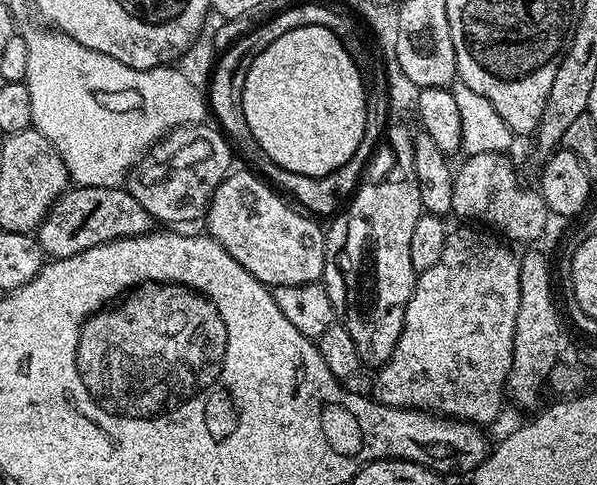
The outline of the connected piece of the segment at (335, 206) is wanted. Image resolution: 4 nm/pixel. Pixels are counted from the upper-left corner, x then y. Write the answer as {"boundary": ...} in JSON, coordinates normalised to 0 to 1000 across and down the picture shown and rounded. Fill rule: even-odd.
{"boundary":[[[451,41],[439,43],[437,49],[444,62],[451,62],[451,78],[444,78],[444,87],[437,87],[437,95],[400,95],[390,82],[382,89],[377,105],[372,101],[362,113],[355,153],[350,155],[347,167],[348,225],[353,229],[355,241],[357,235],[363,241],[362,258],[374,270],[379,287],[395,307],[397,301],[404,307],[405,322],[419,334],[412,336],[439,369],[456,377],[472,402],[482,404],[506,435],[516,437],[519,443],[563,443],[591,406],[598,386],[606,381],[605,357],[610,355],[611,340],[616,338],[618,324],[625,318],[623,278],[613,274],[608,289],[601,289],[601,305],[595,305],[595,322],[588,322],[588,330],[581,330],[581,338],[575,338],[548,363],[514,363],[501,355],[487,355],[481,346],[461,338],[461,330],[454,330],[454,322],[447,322],[447,313],[441,313],[441,305],[434,305],[434,297],[424,287],[420,264],[414,264],[414,239],[407,233],[407,173],[414,173],[414,148],[420,148],[420,132],[427,132],[427,115],[434,115],[434,107],[441,107],[454,91],[461,91],[461,82],[467,82],[467,74],[477,70],[469,58],[456,54]]]}

